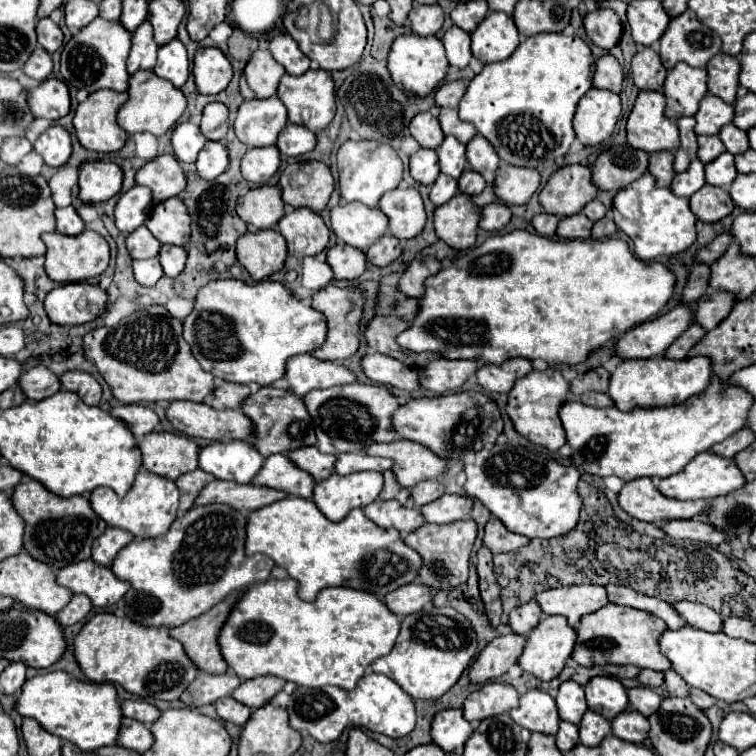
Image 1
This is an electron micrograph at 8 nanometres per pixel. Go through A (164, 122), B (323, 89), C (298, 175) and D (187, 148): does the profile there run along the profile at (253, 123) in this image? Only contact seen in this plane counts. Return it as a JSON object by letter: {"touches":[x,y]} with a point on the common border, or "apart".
{"A":"apart","B":{"touches":[285,106]},"C":"apart","D":"apart"}

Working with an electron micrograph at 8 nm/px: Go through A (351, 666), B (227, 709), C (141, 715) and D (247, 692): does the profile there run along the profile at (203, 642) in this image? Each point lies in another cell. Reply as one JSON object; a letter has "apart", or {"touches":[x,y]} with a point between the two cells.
{"A":{"touches":[218,632]},"B":"apart","C":"apart","D":"apart"}

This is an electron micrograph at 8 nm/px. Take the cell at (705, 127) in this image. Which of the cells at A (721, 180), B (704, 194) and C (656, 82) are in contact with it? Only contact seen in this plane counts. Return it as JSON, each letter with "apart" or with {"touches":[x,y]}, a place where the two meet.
{"A":"apart","B":"apart","C":"apart"}

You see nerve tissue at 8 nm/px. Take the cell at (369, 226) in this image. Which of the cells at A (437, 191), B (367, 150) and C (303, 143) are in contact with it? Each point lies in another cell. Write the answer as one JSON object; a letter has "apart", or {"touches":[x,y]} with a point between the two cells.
{"A":"apart","B":{"touches":[360,202]},"C":"apart"}

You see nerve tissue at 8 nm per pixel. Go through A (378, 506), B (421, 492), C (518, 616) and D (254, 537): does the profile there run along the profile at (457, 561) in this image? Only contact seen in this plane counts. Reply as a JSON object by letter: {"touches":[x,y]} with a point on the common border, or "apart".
{"A":{"touches":[415,529]},"B":"apart","C":"apart","D":{"touches":[414,551]}}

